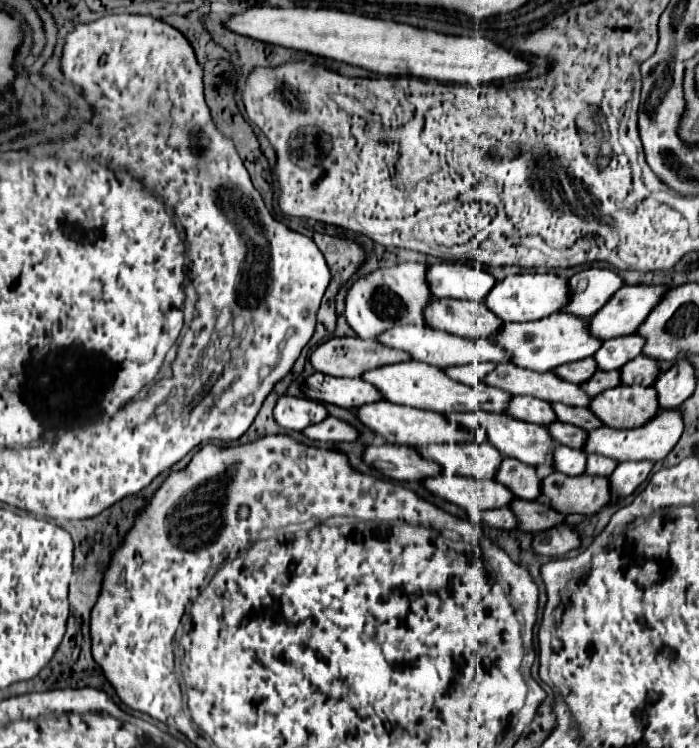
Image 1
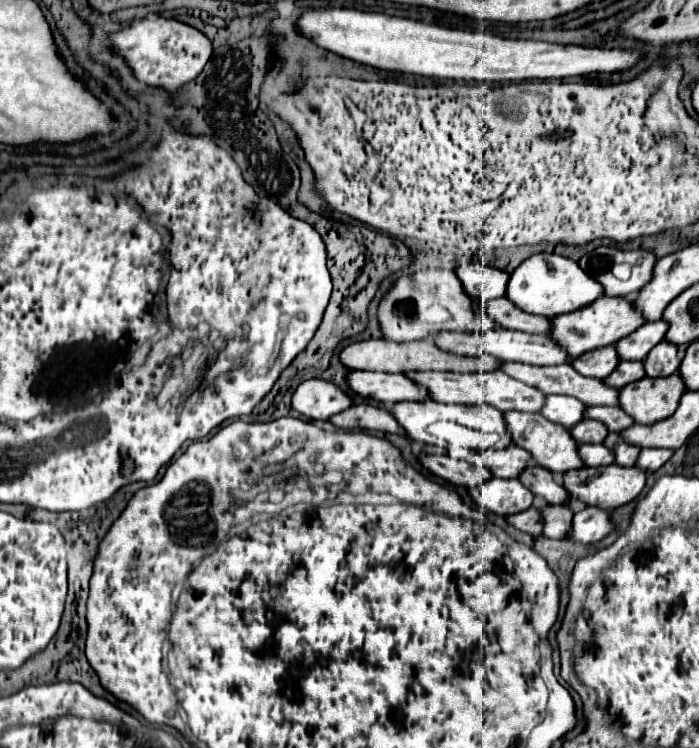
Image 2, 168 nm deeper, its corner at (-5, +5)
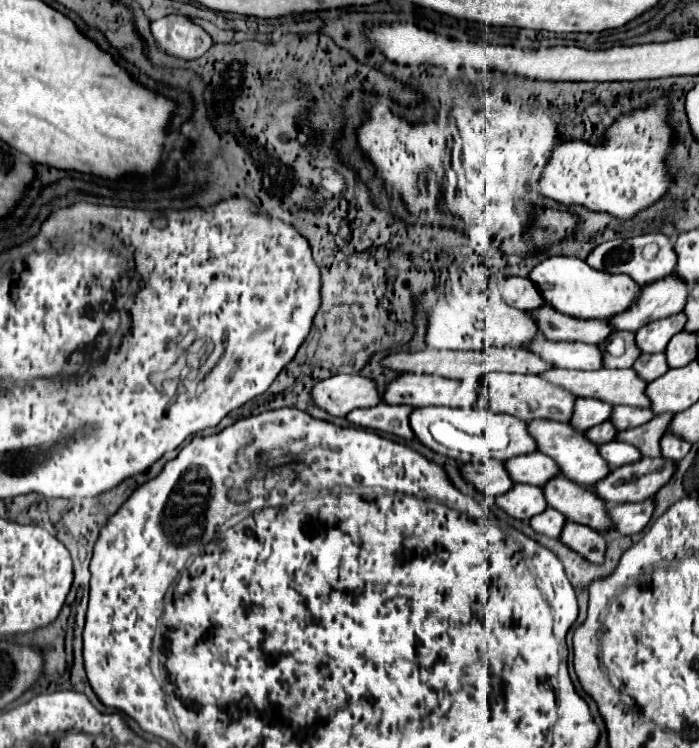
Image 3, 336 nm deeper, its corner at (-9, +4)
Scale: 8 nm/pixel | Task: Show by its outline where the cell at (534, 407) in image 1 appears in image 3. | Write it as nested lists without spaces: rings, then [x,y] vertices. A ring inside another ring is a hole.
[[[578,397],[572,419],[570,419],[570,425],[576,427],[576,431],[584,433],[586,429],[606,421],[610,417],[610,413],[612,413],[610,403],[604,403],[604,401],[598,401],[598,399],[582,399],[582,397]]]

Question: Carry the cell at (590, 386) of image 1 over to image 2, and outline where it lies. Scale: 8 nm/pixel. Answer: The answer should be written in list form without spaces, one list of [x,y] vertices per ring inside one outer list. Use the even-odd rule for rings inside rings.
[[[622,360],[620,366],[606,378],[610,382],[610,386],[616,386],[616,388],[622,388],[630,382],[636,382],[636,380],[642,380],[646,376],[644,372],[644,362],[642,360]]]

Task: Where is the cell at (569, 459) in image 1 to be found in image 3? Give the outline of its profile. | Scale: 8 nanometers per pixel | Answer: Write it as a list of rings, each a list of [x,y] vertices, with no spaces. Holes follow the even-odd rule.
[[[612,441],[612,443],[604,443],[598,447],[600,455],[604,461],[608,461],[610,469],[616,469],[620,465],[628,465],[640,459],[640,453],[636,447],[622,443],[622,441]]]

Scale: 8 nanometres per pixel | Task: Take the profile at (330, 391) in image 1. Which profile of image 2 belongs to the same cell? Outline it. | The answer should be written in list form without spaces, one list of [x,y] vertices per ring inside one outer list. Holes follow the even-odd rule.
[[[350,372],[348,382],[352,390],[364,398],[372,398],[384,406],[392,406],[404,400],[424,402],[428,392],[404,374],[384,374],[384,372]]]

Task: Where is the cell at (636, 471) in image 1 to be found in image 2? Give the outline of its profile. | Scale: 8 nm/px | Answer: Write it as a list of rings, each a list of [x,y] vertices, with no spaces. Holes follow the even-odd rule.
[[[644,448],[640,452],[640,458],[638,458],[638,464],[636,466],[644,468],[648,472],[654,472],[664,462],[668,462],[672,458],[672,454],[674,454],[674,450],[670,450],[670,448]]]

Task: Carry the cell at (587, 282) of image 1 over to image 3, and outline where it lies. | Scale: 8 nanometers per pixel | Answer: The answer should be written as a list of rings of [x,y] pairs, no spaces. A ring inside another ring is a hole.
[[[656,233],[656,235],[644,235],[644,237],[632,237],[632,239],[614,239],[614,241],[606,241],[602,245],[598,245],[586,259],[586,263],[592,267],[592,269],[598,269],[598,271],[608,271],[612,275],[616,273],[624,273],[628,277],[632,277],[636,281],[636,285],[644,287],[646,283],[654,283],[654,281],[660,281],[664,277],[668,277],[668,273],[674,273],[674,267],[676,267],[676,253],[674,253],[674,247],[670,243],[670,239],[662,233]],[[652,239],[662,239],[662,247],[658,251],[658,255],[652,259],[652,261],[646,261],[642,259],[642,247],[652,243]]]

